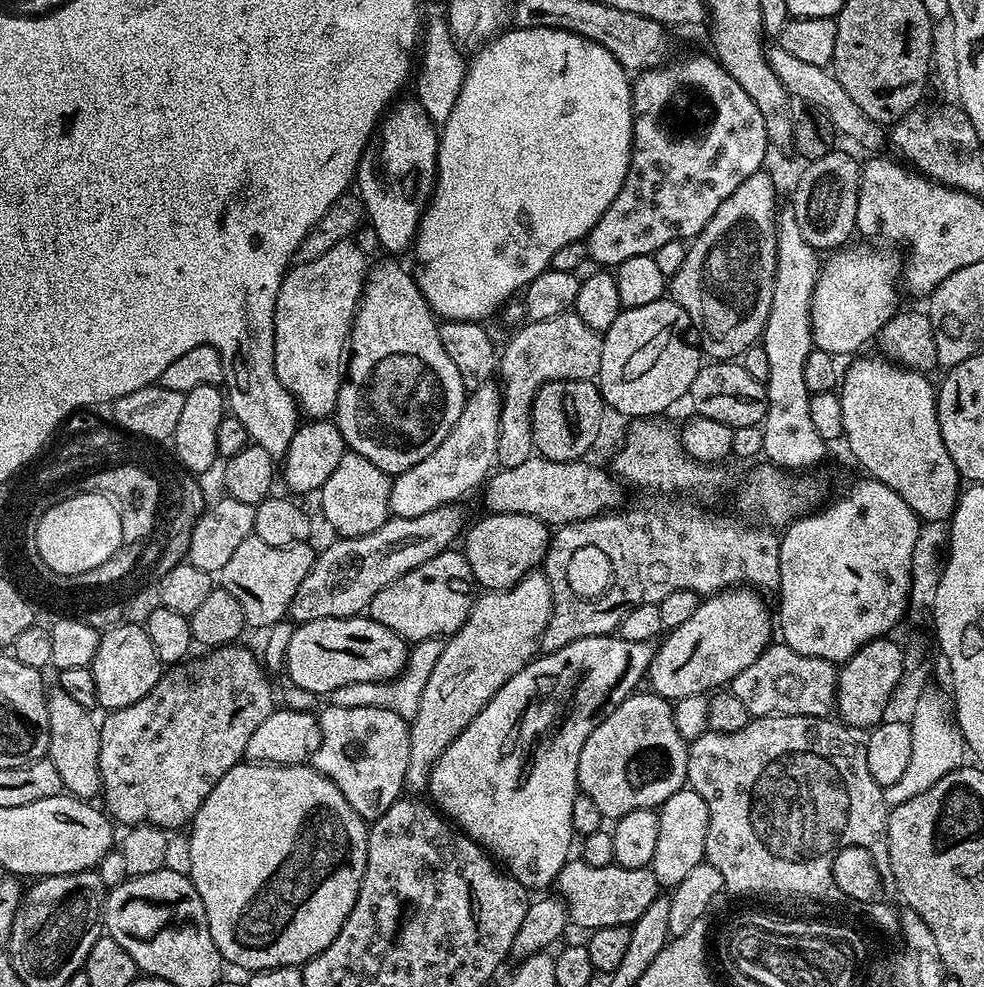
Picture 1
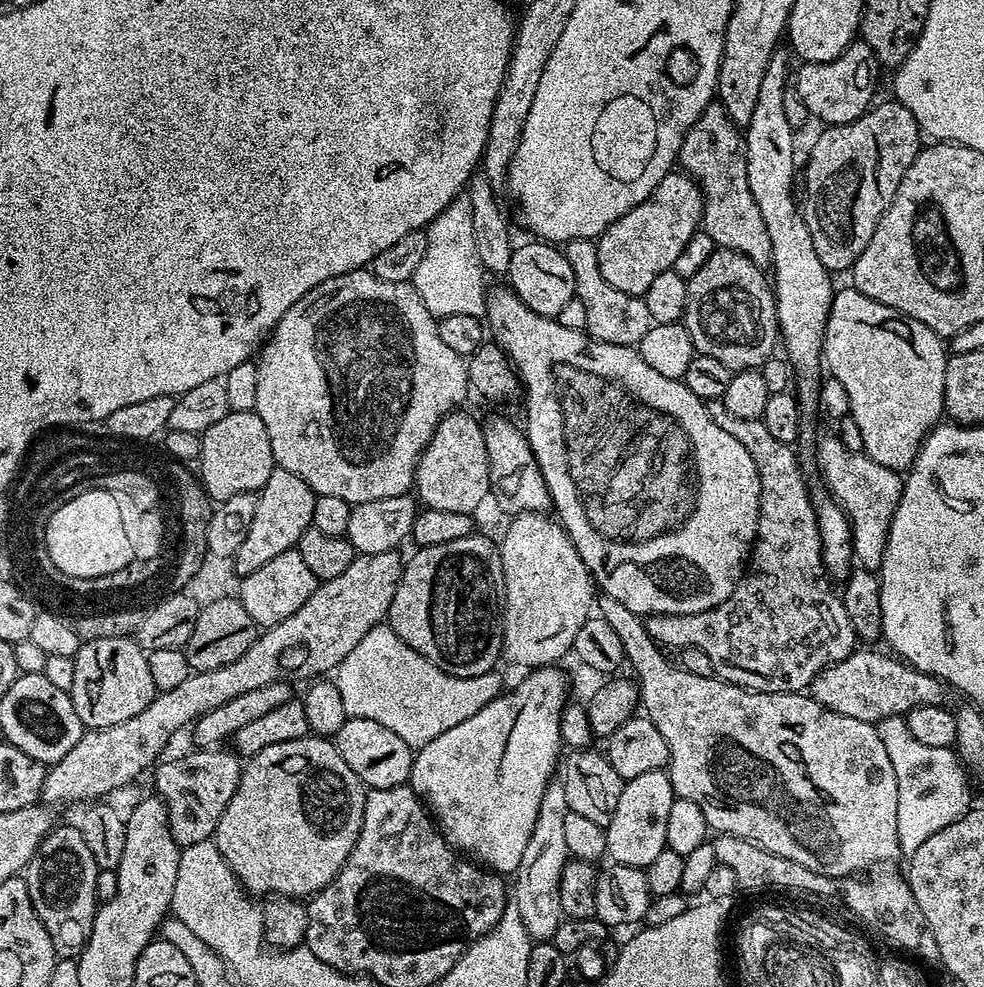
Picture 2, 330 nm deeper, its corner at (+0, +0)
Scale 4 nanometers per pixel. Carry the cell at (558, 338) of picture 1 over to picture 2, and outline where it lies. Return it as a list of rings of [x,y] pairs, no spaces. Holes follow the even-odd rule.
[[[571,240],[562,248],[565,258],[570,262],[570,270],[576,283],[576,299],[586,306],[586,331],[598,342],[611,344],[639,345],[646,330],[652,327],[650,310],[646,310],[646,302],[638,296],[622,294],[622,290],[614,290],[602,272],[598,270],[598,254],[596,240]]]

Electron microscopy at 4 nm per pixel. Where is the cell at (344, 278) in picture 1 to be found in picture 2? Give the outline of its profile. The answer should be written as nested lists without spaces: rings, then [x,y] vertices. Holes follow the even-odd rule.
[[[359,268],[346,274],[338,274],[310,290],[276,323],[274,331],[258,353],[255,361],[258,370],[258,402],[256,413],[262,418],[262,426],[266,426],[266,434],[270,436],[270,450],[276,459],[277,468],[290,470],[290,474],[298,474],[306,486],[310,486],[317,496],[342,498],[342,502],[350,505],[378,502],[378,498],[398,498],[407,496],[413,491],[416,478],[416,463],[420,460],[424,448],[430,442],[436,427],[449,412],[459,409],[460,404],[470,396],[468,383],[468,365],[465,357],[454,354],[438,338],[437,317],[426,310],[418,290],[410,282],[382,282],[370,270]]]

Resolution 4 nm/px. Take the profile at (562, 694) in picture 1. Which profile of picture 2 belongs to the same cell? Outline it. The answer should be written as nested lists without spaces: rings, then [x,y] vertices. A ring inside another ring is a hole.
[[[560,666],[531,669],[517,682],[513,692],[501,691],[478,714],[466,718],[466,722],[458,722],[458,726],[450,726],[446,734],[438,734],[434,742],[415,753],[412,762],[410,787],[426,802],[445,840],[469,857],[481,856],[483,863],[497,874],[515,873],[518,862],[522,862],[526,842],[530,842],[534,830],[534,818],[538,818],[538,806],[542,806],[542,794],[546,794],[552,783],[562,756],[560,716],[569,699],[568,676],[562,669]]]

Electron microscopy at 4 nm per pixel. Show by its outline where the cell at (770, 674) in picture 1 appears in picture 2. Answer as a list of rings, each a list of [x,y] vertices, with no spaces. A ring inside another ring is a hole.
[[[858,648],[842,662],[824,668],[810,685],[812,699],[831,712],[872,723],[887,717],[907,715],[907,712],[918,706],[940,705],[955,709],[959,705],[960,695],[956,688],[950,687],[936,676],[908,666],[889,653],[886,654]]]

